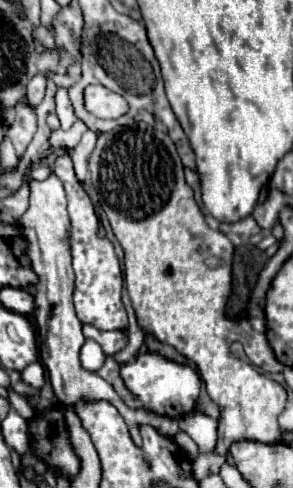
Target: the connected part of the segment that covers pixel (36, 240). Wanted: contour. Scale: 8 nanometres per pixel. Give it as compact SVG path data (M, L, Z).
M51 173L50 177L44 181L30 181L30 207L20 219L20 231L24 233L24 239L28 241L28 259L32 265L32 271L38 277L36 283L36 301L34 301L34 311L30 315L34 327L36 327L36 337L38 337L38 355L42 365L48 371L48 379L52 383L54 395L58 401L66 403L68 409L80 399L106 399L120 407L118 411L126 417L132 439L136 445L142 445L142 437L138 433L138 421L152 425L166 437L174 437L178 429L178 421L172 417L164 415L154 415L152 411L146 409L130 409L124 407L122 399L116 395L110 383L106 383L98 373L86 371L80 365L80 349L84 345L84 335L82 335L82 323L74 313L72 305L72 291L74 291L74 271L72 271L72 257L70 257L70 243L68 243L68 211L66 211L66 193L64 187L56 175Z

